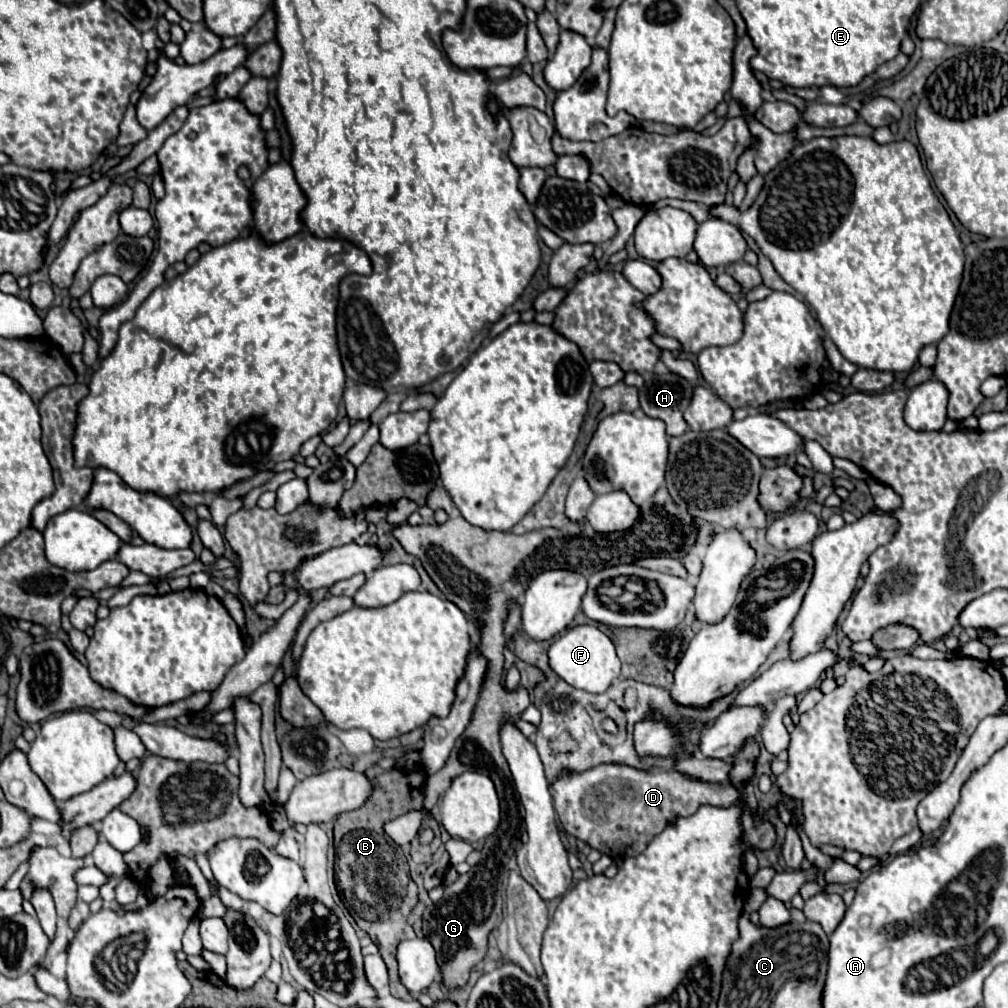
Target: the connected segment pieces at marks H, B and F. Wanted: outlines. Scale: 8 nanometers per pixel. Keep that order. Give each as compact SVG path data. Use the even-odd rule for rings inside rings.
M655 373L645 379L639 403L645 415L661 419L667 425L667 435L683 435L687 431L683 413L689 407L693 389L693 383L677 373Z
M417 767L413 773L387 771L373 779L373 793L361 809L345 811L335 821L335 851L337 851L337 885L343 903L349 907L355 923L379 945L379 955L389 969L391 995L411 1001L409 991L399 983L395 949L401 939L413 939L415 933L407 923L409 913L419 901L417 885L409 877L407 857L401 847L383 833L383 821L391 821L401 811L419 809L425 791L425 771Z
M577 625L571 627L563 637L559 637L547 651L549 655L549 667L569 685L591 691L591 693L603 693L611 681L619 675L621 663L615 653L615 647L611 639L597 629L595 625Z

